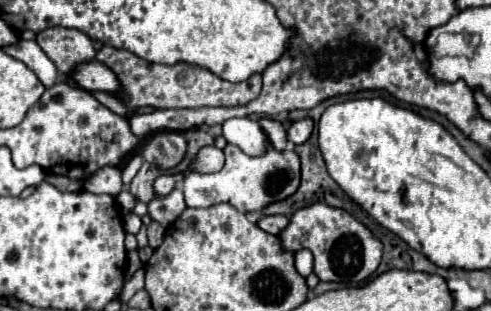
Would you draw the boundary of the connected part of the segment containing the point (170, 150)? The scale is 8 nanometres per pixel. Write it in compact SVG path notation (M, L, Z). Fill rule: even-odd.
M160 131L154 137L150 137L142 147L144 161L160 165L162 169L178 165L184 153L186 153L186 139L176 131Z

